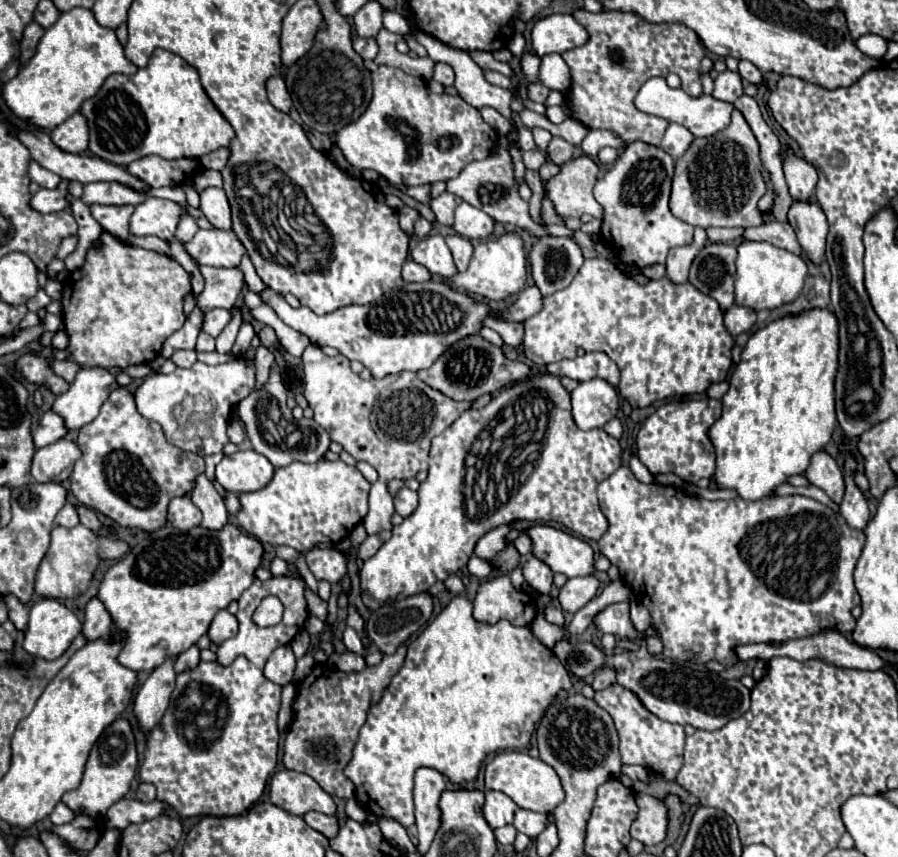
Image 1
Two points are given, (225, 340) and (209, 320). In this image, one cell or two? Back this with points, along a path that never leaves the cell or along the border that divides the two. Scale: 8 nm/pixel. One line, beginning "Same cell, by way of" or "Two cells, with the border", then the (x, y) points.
Two cells, with the border (215, 338), (220, 335), (224, 327), (232, 320), (231, 310)

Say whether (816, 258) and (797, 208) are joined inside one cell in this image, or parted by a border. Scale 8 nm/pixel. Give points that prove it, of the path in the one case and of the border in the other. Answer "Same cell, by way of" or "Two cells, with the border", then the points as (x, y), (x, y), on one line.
Same cell, by way of (805, 233)

